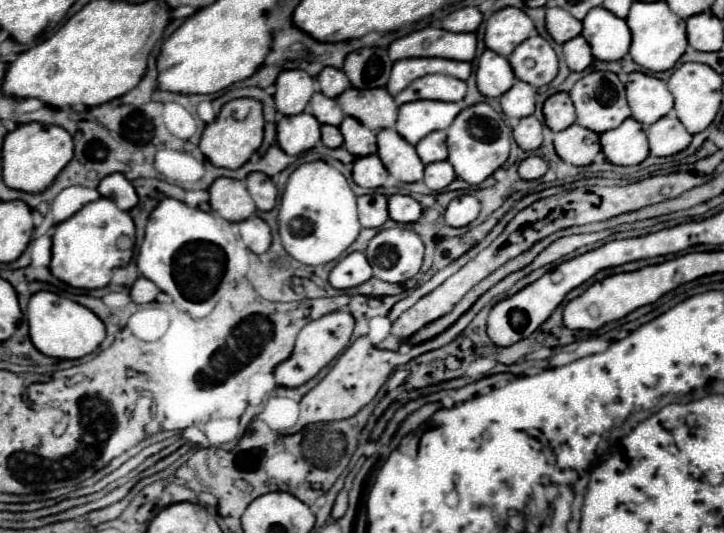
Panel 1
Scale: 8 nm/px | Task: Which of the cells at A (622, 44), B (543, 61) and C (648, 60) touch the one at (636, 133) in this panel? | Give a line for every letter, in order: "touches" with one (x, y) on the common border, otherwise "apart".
A: apart
B: apart
C: apart

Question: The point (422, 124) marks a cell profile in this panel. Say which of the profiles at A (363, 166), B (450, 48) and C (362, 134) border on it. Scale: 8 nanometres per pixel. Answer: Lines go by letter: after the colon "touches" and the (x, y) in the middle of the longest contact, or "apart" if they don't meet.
A: apart
B: apart
C: apart

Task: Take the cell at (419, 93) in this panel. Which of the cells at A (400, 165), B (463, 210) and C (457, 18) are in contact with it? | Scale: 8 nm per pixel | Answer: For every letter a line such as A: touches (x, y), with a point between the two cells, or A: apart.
A: apart
B: apart
C: apart

